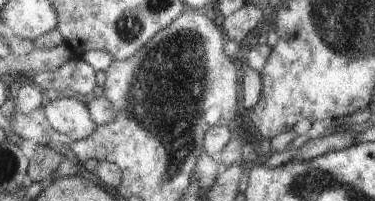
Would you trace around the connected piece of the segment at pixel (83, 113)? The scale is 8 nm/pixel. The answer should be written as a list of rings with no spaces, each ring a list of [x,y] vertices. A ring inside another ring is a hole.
[[[71,95],[44,104],[39,114],[59,134],[66,134],[73,141],[90,137],[98,129],[91,118],[89,104]]]

